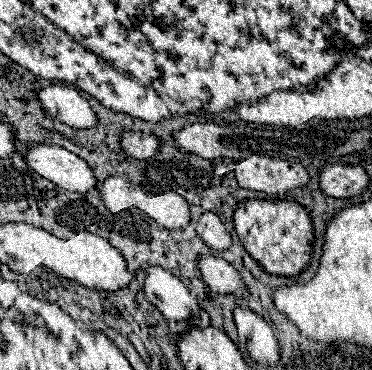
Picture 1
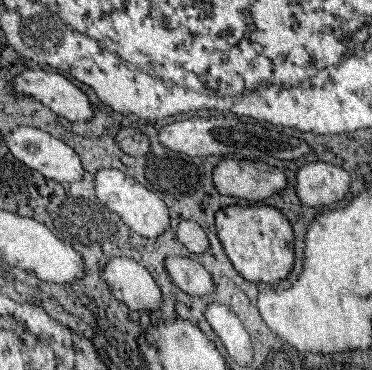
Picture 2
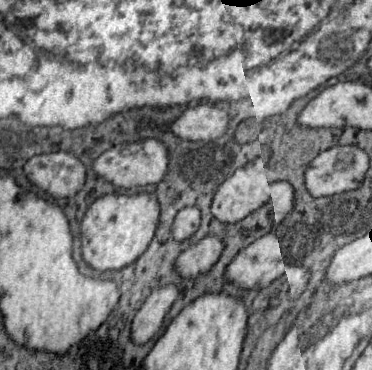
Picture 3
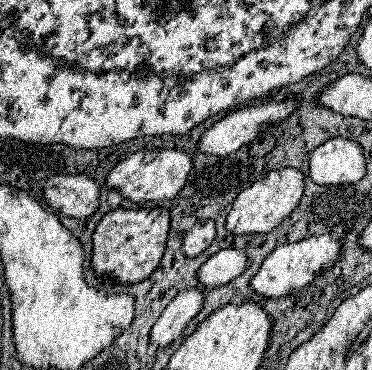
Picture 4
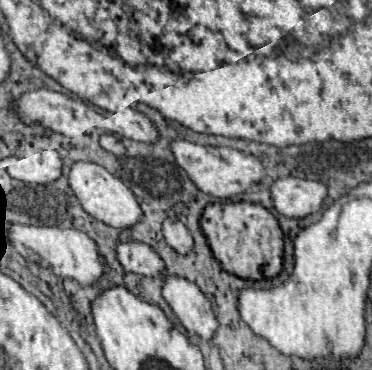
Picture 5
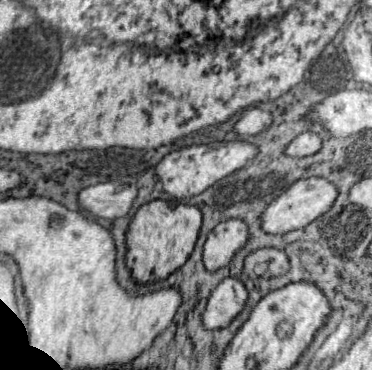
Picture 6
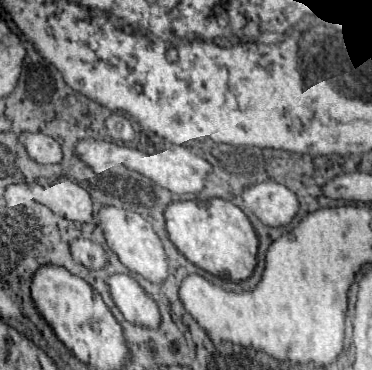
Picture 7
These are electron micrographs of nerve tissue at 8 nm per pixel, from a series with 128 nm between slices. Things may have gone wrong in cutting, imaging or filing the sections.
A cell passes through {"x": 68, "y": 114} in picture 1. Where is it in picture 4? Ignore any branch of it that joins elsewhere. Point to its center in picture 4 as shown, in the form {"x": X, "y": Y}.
{"x": 352, "y": 95}

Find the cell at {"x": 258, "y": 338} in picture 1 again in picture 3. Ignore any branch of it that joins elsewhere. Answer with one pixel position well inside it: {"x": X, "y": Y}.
{"x": 146, "y": 324}

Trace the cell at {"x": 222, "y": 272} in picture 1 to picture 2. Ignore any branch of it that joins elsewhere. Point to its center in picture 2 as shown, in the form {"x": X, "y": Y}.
{"x": 186, "y": 274}

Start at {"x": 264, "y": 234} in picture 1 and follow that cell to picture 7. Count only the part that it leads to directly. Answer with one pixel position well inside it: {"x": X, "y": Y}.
{"x": 218, "y": 238}

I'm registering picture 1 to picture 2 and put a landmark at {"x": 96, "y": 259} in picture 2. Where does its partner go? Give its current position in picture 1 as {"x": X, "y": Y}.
{"x": 106, "y": 254}

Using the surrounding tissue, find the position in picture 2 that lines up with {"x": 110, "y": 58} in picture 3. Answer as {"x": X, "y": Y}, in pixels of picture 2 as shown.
{"x": 257, "y": 72}

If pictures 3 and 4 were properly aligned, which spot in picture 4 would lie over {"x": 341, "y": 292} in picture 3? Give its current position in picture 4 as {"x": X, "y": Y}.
{"x": 337, "y": 278}

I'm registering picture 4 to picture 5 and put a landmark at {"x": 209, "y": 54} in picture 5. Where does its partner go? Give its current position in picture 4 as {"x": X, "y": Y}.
{"x": 150, "y": 48}

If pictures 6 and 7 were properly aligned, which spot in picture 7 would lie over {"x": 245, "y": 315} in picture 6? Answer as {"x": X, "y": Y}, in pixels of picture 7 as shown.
{"x": 132, "y": 314}

